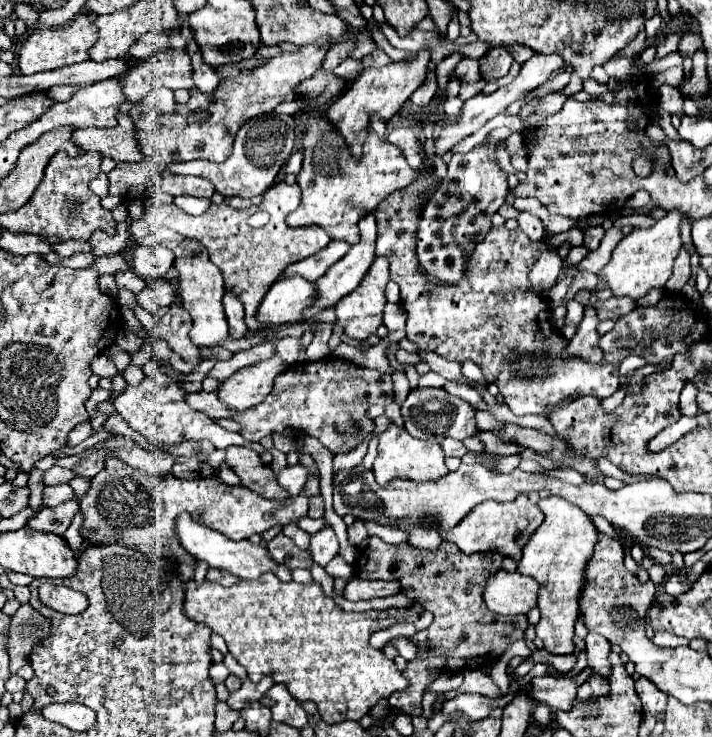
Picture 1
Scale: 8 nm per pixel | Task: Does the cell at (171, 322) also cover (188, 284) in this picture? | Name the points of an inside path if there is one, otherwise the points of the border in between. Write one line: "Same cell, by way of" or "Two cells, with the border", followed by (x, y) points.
Two cells, with the border (178, 301), (191, 315), (191, 320), (193, 321), (189, 334), (190, 339), (196, 347), (201, 348)

